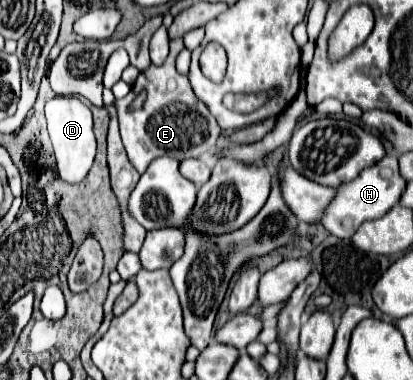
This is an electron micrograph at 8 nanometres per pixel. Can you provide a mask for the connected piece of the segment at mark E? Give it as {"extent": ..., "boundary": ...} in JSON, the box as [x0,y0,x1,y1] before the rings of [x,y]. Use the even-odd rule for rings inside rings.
{"extent":[113,39,221,173],"boundary":[[[171,39],[171,51],[163,65],[149,65],[143,69],[133,83],[127,97],[117,99],[113,105],[119,115],[119,131],[127,151],[129,161],[139,173],[145,173],[147,165],[155,157],[177,157],[179,161],[189,157],[205,157],[215,149],[217,139],[221,135],[219,123],[211,119],[207,107],[195,97],[189,81],[185,75],[179,75],[175,69],[175,57],[183,49],[183,39]],[[139,91],[147,91],[147,101],[137,111],[127,111],[129,103],[137,97]]]}

